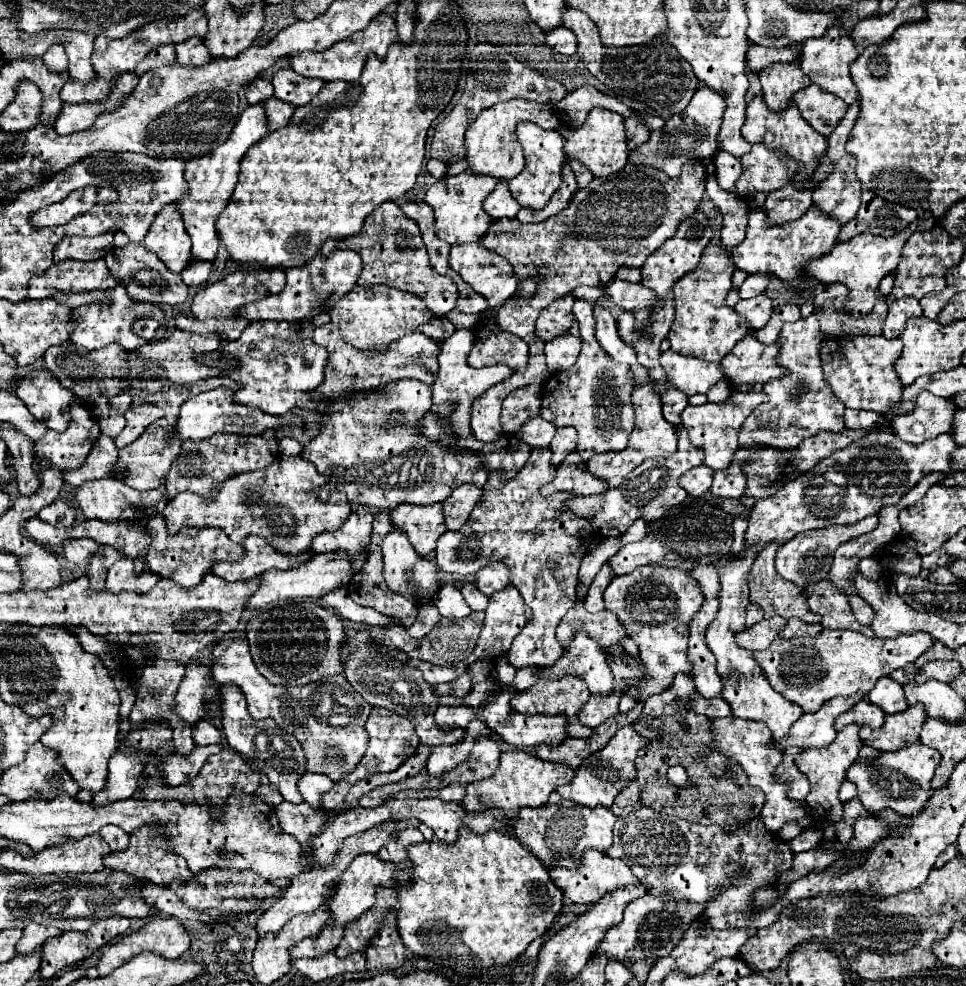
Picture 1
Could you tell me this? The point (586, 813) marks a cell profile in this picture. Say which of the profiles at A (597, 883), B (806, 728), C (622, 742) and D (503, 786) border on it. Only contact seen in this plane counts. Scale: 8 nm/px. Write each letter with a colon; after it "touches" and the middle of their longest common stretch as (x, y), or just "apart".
A: touches (576, 860)
B: apart
C: touches (579, 803)
D: touches (536, 806)

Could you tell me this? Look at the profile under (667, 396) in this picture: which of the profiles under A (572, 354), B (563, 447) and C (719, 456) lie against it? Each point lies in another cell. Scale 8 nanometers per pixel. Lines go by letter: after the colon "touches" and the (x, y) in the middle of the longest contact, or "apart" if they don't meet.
A: apart
B: apart
C: touches (681, 413)

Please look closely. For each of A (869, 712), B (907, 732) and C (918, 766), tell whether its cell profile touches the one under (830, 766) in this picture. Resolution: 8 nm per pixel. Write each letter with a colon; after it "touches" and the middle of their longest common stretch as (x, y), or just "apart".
A: touches (848, 725)
B: touches (859, 736)
C: touches (849, 767)

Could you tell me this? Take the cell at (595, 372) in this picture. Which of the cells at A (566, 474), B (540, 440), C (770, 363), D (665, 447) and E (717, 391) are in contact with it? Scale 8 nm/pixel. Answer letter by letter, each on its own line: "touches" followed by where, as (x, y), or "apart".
A: touches (581, 456)
B: touches (547, 421)
C: apart
D: touches (633, 425)
E: apart

